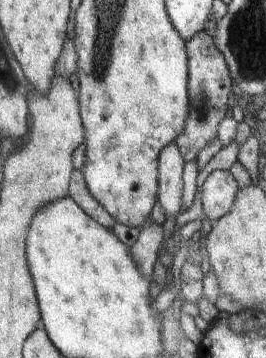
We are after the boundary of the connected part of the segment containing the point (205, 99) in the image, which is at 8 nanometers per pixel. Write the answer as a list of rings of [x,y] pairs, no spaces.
[[[206,30],[197,32],[187,43],[188,57],[188,116],[182,132],[174,143],[184,156],[184,162],[197,160],[198,152],[217,137],[217,126],[228,112],[228,98],[233,88],[225,58]]]

